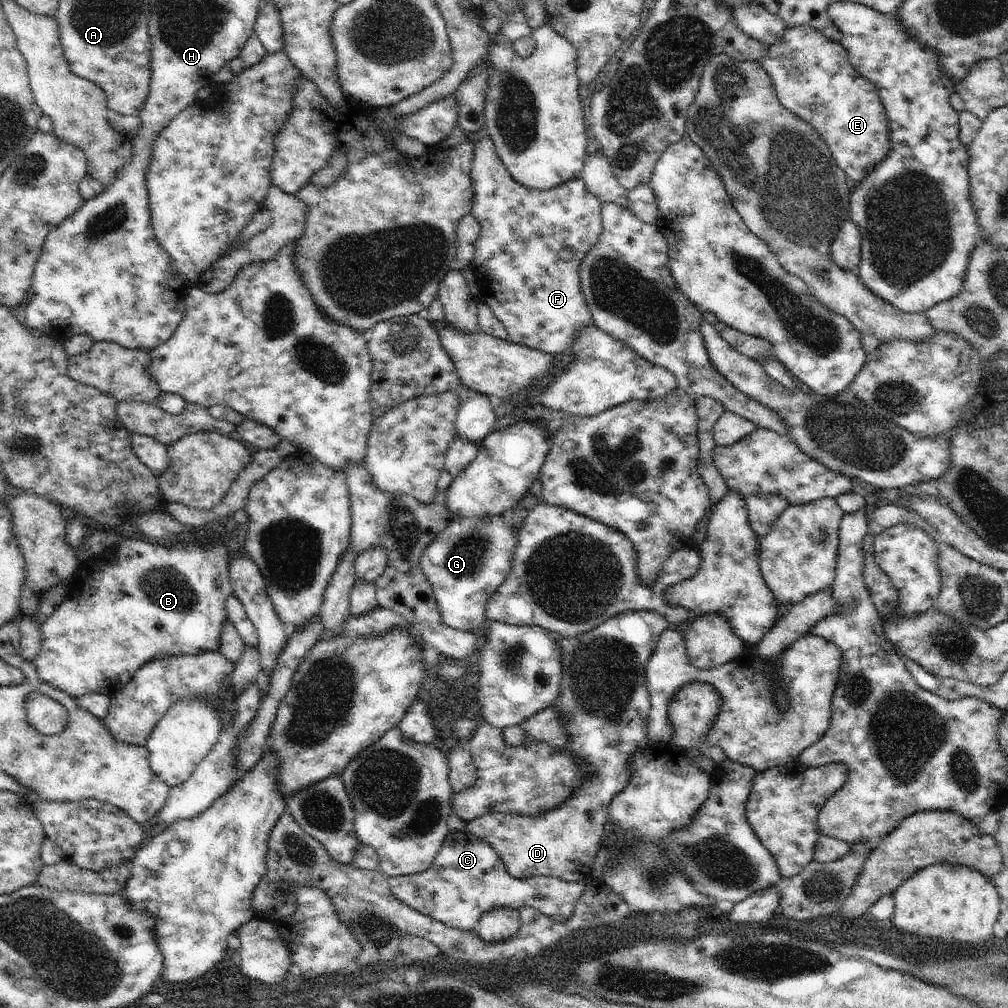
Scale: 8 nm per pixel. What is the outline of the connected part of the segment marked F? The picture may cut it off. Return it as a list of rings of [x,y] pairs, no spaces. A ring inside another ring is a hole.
[[[484,128],[466,135],[473,143],[471,162],[473,199],[470,214],[478,220],[480,233],[471,260],[474,280],[479,288],[478,299],[486,303],[505,326],[506,341],[538,349],[543,353],[568,354],[566,350],[578,338],[576,330],[593,322],[581,291],[579,266],[602,234],[601,202],[587,191],[581,177],[574,177],[560,186],[545,191],[518,184],[502,164]]]

